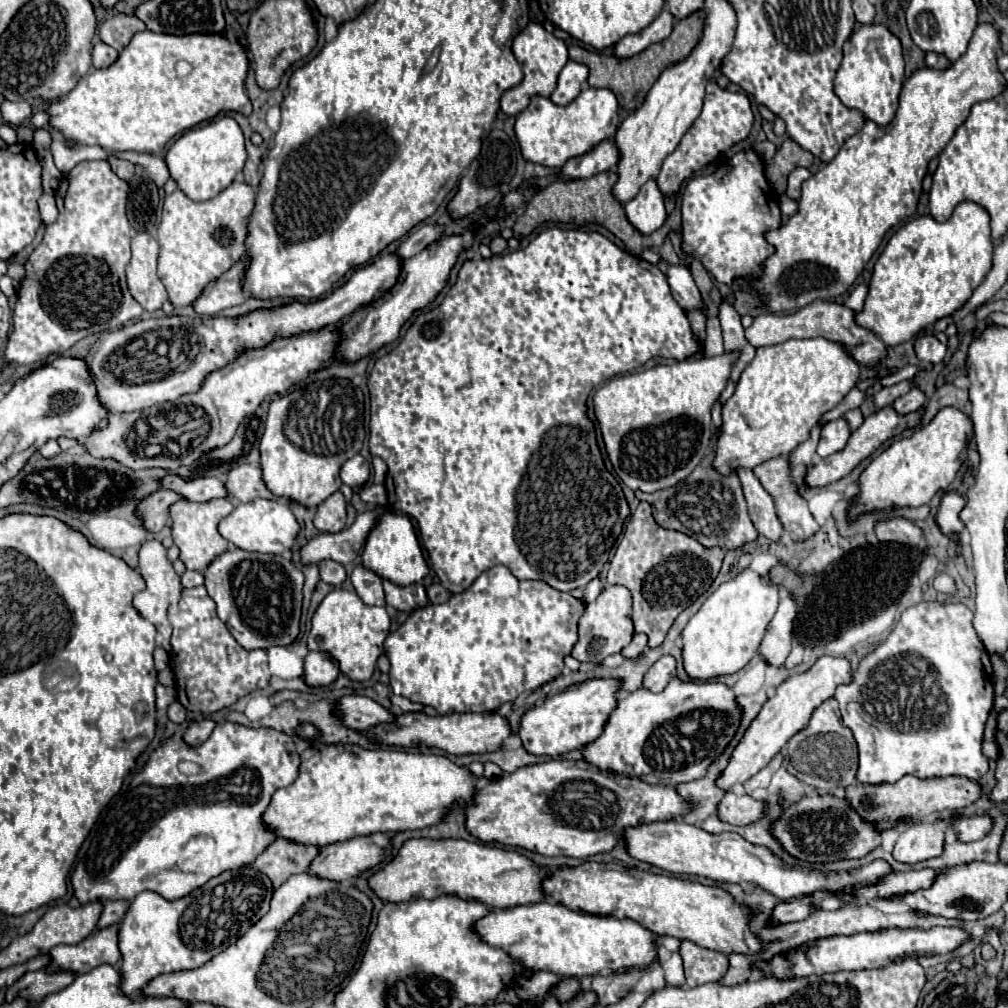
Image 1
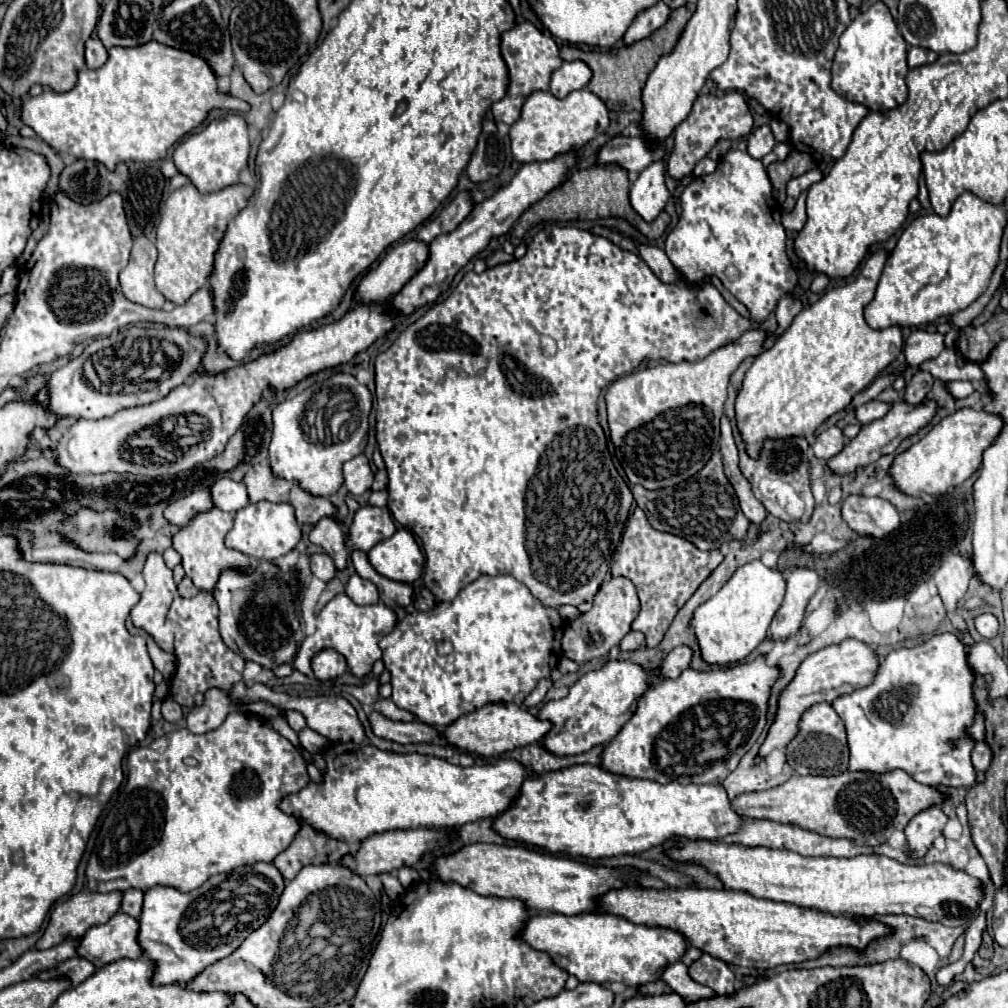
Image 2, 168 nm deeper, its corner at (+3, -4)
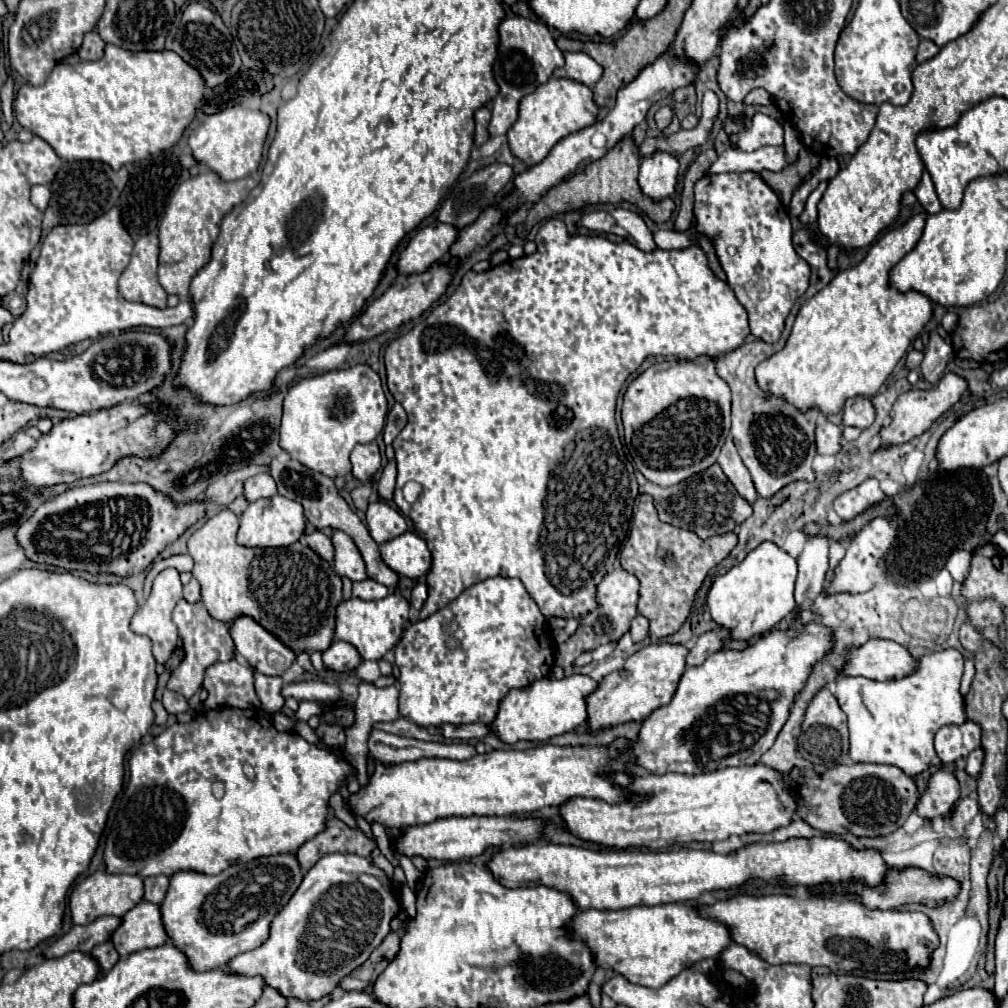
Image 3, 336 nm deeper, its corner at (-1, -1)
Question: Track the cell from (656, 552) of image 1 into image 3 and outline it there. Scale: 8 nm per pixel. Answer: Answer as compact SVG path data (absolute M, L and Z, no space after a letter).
M650 494L640 496L638 512L634 516L630 536L620 552L620 564L640 580L640 602L638 612L650 620L650 636L666 638L680 630L686 622L694 596L700 590L708 572L722 562L736 546L738 538L734 532L712 538L698 538L694 532L676 528L658 518Z

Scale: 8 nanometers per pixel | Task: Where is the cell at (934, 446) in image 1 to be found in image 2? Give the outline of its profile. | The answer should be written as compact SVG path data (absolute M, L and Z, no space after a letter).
M958 409L952 415L946 415L932 431L926 433L918 443L910 449L902 451L894 457L894 463L888 469L888 475L894 481L894 487L910 497L920 497L920 493L944 495L950 487L964 483L982 461L984 449L996 439L1000 433L1002 419L976 409Z

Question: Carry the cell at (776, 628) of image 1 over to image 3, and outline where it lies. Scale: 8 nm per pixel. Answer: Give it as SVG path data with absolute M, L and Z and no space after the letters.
M810 536L802 554L798 556L798 580L796 580L796 602L800 604L806 596L818 596L824 590L828 572L828 536Z

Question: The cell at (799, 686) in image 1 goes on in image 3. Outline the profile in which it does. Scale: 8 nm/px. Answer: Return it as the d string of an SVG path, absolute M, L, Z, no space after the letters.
M870 640L850 652L844 676L866 676L870 680L896 680L914 674L918 656L892 640Z

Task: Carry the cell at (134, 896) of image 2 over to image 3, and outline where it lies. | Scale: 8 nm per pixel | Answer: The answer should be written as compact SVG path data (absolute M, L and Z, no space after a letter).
M160 874L160 876L148 876L144 880L144 900L154 902L154 904L162 904L166 890L168 890L168 882L170 878Z

